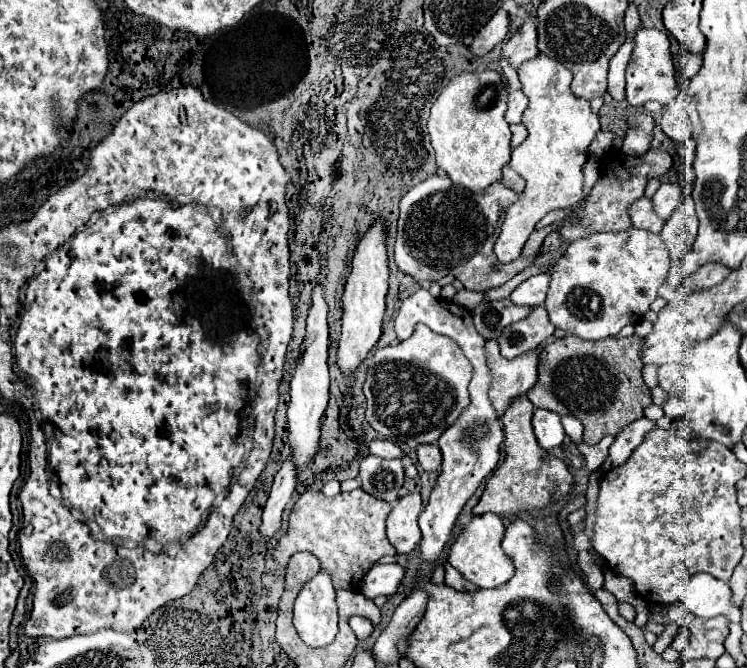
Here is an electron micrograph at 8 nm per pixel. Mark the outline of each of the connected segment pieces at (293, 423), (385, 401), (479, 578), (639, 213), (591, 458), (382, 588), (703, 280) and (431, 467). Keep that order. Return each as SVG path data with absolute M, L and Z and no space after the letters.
M317 283L313 289L313 305L309 309L307 317L307 335L301 345L301 357L297 359L297 367L291 379L289 387L289 443L291 443L291 453L295 459L297 469L301 471L309 459L317 453L319 447L319 423L325 413L327 401L329 401L329 371L327 371L327 351L329 351L329 325L327 325L327 315L329 307L325 301L325 291L323 285Z
M427 325L415 327L415 333L391 347L377 349L371 367L367 369L367 381L363 385L365 397L367 397L367 421L371 427L391 441L409 441L415 439L417 443L435 443L439 435L447 427L451 427L459 415L469 405L469 381L473 377L473 369L469 359L463 355L459 345L435 331L431 331Z
M489 513L483 517L473 517L473 521L465 527L465 531L459 535L459 539L451 545L449 563L467 581L471 581L473 585L477 585L481 589L495 589L495 587L507 583L507 579L511 579L511 575L515 573L515 567L513 567L513 561L501 549L503 533L505 533L505 525L499 515Z
M647 197L635 201L629 207L629 215L631 215L631 221L633 221L635 229L645 229L645 231L651 231L651 233L659 233L663 229L663 225L665 225L665 219L661 219L655 213L653 203Z
M605 435L597 445L585 445L585 443L581 443L581 445L577 445L579 447L579 451L583 453L583 457L585 457L585 463L587 463L587 469L589 471L595 471L595 469L599 469L601 467L601 463L607 459L607 455L609 455L609 445L613 443L613 437L611 435Z
M399 563L375 565L363 577L363 581L359 585L359 591L367 599L373 599L377 595L395 595L403 577L405 577L405 569Z
M707 263L707 265L703 265L703 267L693 275L693 279L695 279L695 283L697 283L701 289L707 289L707 287L713 287L713 285L721 283L727 275L729 275L729 269L725 269L723 265L719 265L719 263Z
M419 445L417 447L417 459L425 471L439 471L443 455L439 453L437 445Z

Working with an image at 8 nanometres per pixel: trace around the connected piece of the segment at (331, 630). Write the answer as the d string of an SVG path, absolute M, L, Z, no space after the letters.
M319 571L295 601L295 629L311 647L327 647L337 635L337 603L331 577Z

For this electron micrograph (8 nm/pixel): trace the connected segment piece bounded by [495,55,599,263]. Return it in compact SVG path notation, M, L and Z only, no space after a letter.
M537 55L531 63L519 67L523 93L529 97L529 107L523 115L523 125L529 137L511 149L509 165L527 181L523 199L505 213L501 235L495 241L495 255L501 263L511 263L521 255L521 249L535 225L553 209L569 209L583 197L581 167L587 161L587 147L599 131L599 117L591 113L589 101L577 99L571 93L573 75L561 63Z

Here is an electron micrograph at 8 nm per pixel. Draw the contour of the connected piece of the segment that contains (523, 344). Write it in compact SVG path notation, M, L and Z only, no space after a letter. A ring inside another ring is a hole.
M537 305L527 319L517 321L503 329L503 333L499 335L501 355L505 359L525 355L541 347L545 341L549 341L553 333L555 333L555 325L549 321L545 307Z

